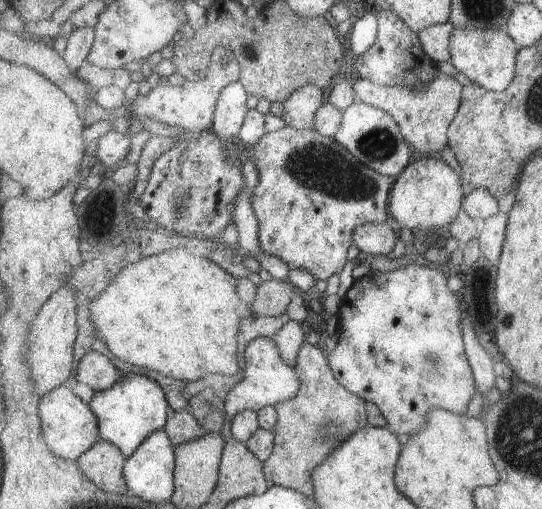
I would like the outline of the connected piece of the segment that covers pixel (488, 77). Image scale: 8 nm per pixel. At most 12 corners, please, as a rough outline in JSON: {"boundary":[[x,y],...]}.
{"boundary":[[455,27],[451,64],[487,93],[516,78],[507,30]]}

